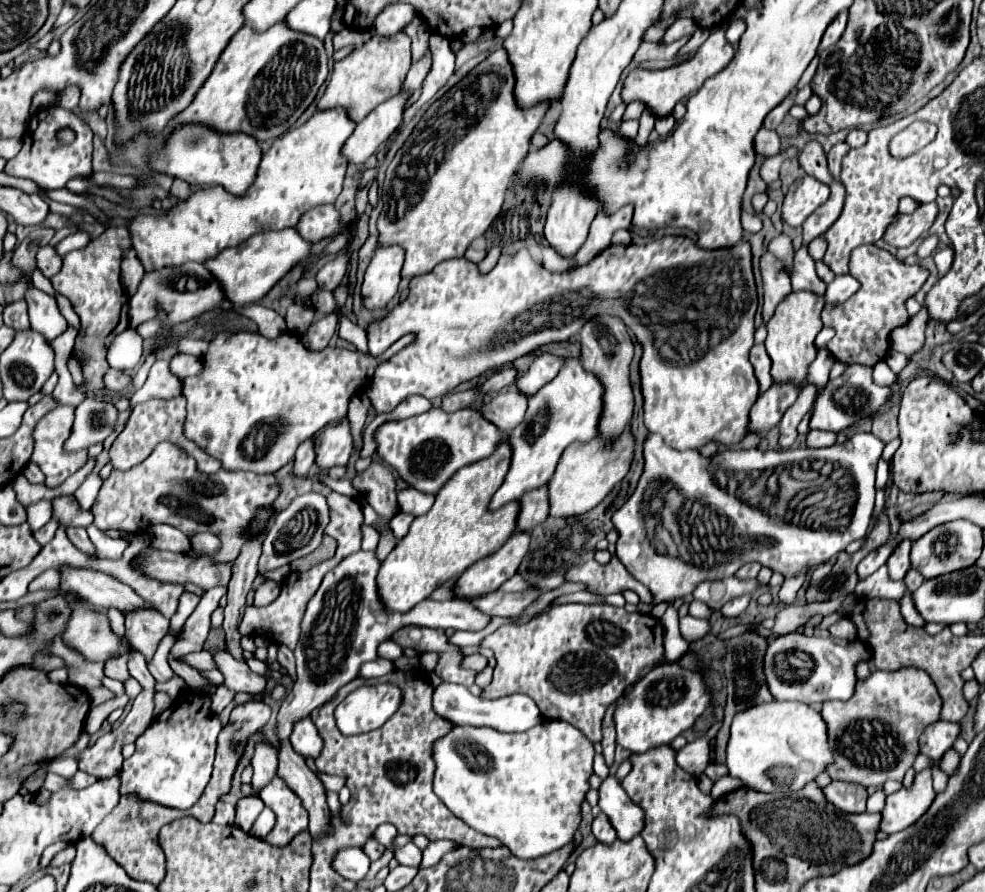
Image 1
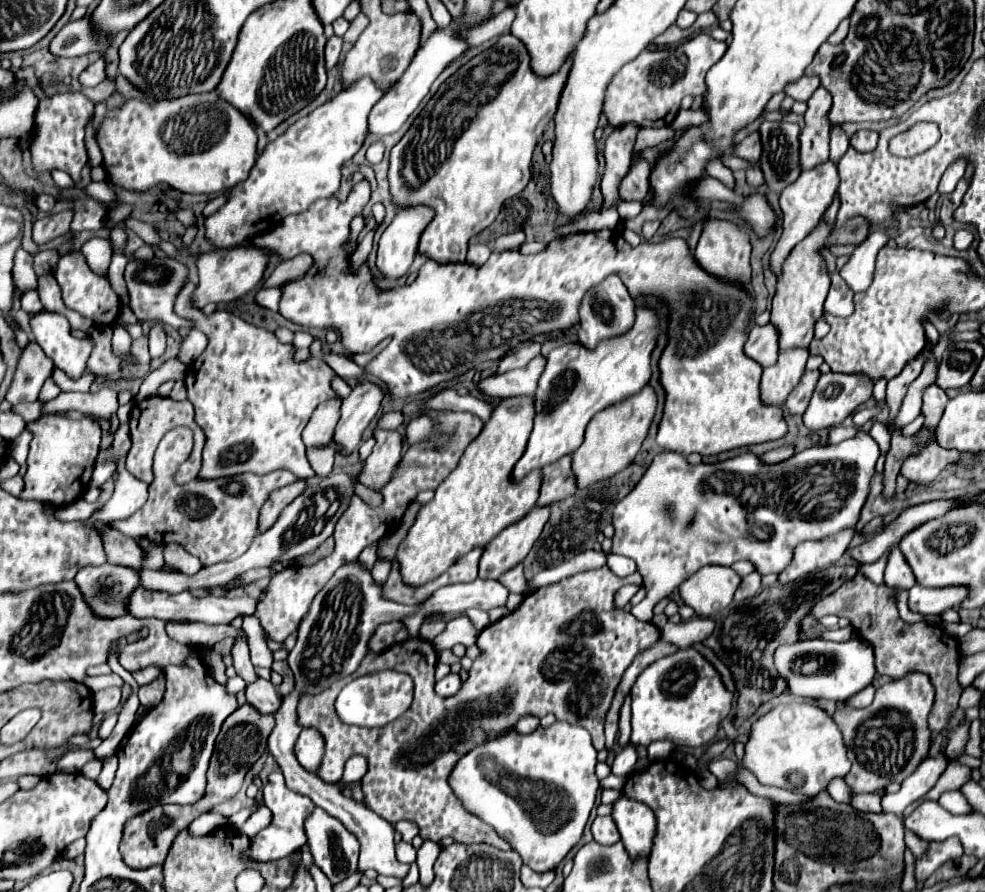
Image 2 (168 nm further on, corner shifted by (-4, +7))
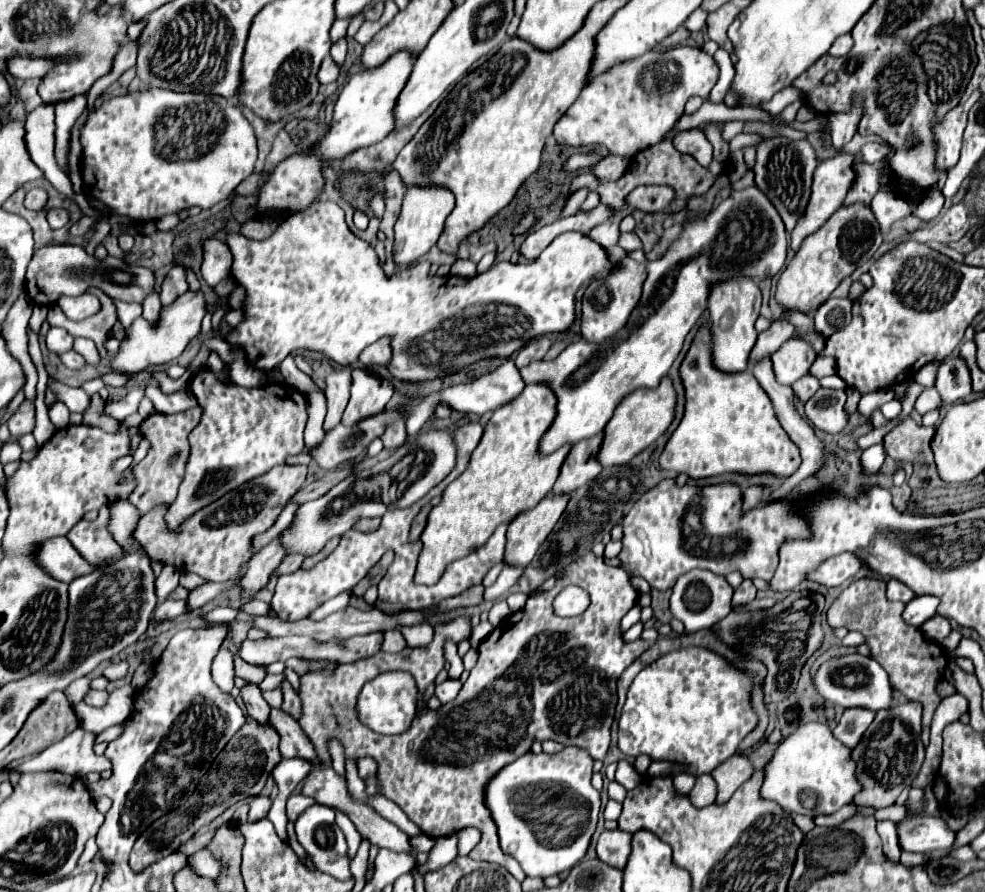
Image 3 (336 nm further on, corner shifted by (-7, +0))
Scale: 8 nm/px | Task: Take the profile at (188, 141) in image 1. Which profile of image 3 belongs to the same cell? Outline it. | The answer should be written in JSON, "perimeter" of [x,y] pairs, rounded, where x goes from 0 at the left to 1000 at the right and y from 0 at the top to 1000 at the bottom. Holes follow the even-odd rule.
{"perimeter":[[[150,99],[146,103],[134,103],[134,105],[128,105],[128,108],[114,110],[89,130],[89,137],[83,143],[81,157],[83,157],[83,170],[85,170],[83,200],[85,200],[85,215],[89,215],[89,222],[104,224],[114,238],[134,242],[134,247],[140,249],[140,251],[148,249],[148,247],[160,247],[162,242],[166,242],[171,238],[179,240],[181,235],[189,235],[193,231],[215,233],[223,224],[229,224],[238,215],[238,211],[258,193],[258,184],[260,184],[260,177],[262,177],[260,152],[258,152],[258,146],[256,146],[254,137],[248,132],[246,123],[242,119],[236,119],[227,108],[215,108],[215,105],[181,105],[181,103]]]}

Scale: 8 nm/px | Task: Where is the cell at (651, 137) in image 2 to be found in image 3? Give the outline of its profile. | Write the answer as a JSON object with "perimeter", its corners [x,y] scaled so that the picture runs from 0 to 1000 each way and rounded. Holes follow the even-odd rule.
{"perimeter":[[[676,155],[674,159],[668,159],[666,164],[658,164],[658,168],[652,168],[652,170],[646,173],[642,179],[644,179],[644,182],[640,184],[638,193],[636,193],[629,202],[625,202],[625,204],[609,206],[609,204],[603,200],[601,193],[593,193],[593,195],[589,195],[589,197],[585,197],[585,200],[581,202],[581,213],[593,211],[593,209],[597,209],[599,213],[607,213],[607,215],[609,215],[609,226],[613,226],[613,229],[617,229],[617,231],[621,231],[621,233],[625,235],[623,242],[621,242],[617,249],[605,253],[605,256],[597,262],[601,269],[609,271],[609,276],[613,276],[613,278],[627,274],[627,267],[629,267],[629,247],[631,247],[634,242],[638,242],[638,240],[644,238],[642,233],[638,233],[638,231],[634,229],[634,222],[636,222],[646,209],[650,209],[650,206],[678,206],[678,209],[682,209],[684,215],[686,215],[686,226],[682,226],[682,231],[678,231],[676,238],[686,238],[686,235],[690,235],[690,233],[696,229],[696,224],[698,224],[703,217],[715,217],[715,215],[723,209],[723,204],[725,204],[725,197],[723,197],[717,188],[713,188],[713,186],[707,182],[707,177],[703,177],[701,173],[688,170],[688,168],[684,166],[684,161],[682,161],[680,155]]]}

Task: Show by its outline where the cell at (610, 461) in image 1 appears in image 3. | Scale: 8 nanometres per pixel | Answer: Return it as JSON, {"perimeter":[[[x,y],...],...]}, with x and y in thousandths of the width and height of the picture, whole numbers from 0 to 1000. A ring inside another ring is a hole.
{"perimeter":[[[672,424],[666,437],[646,437],[646,442],[638,442],[638,446],[634,446],[634,451],[625,455],[625,464],[613,480],[613,493],[605,509],[605,518],[611,525],[638,520],[648,507],[658,502],[664,493],[668,493],[668,489],[674,487],[674,482],[680,478],[684,469],[684,455],[686,439],[682,435],[680,424]]]}

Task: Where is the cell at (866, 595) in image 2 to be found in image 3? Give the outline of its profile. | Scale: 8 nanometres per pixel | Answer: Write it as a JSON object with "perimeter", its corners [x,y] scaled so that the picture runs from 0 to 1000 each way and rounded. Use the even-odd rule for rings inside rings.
{"perimeter":[[[873,648],[867,650],[841,682],[839,693],[845,704],[857,702],[861,706],[871,706],[879,724],[883,726],[883,735],[893,742],[893,747],[904,758],[904,769],[912,776],[916,776],[922,785],[932,785],[938,791],[936,800],[936,832],[942,834],[944,825],[944,809],[946,803],[956,787],[956,783],[950,776],[950,769],[954,760],[958,760],[962,735],[956,726],[956,744],[954,744],[954,724],[940,717],[934,704],[922,702],[916,695],[918,675],[904,675],[899,670],[899,652],[895,648]]]}

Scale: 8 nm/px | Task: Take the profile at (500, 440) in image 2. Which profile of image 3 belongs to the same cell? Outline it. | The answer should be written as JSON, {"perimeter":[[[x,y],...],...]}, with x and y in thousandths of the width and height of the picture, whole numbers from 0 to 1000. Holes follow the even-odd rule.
{"perimeter":[[[536,430],[520,451],[508,455],[495,471],[475,525],[455,543],[449,563],[439,570],[426,601],[428,617],[420,643],[422,655],[443,655],[455,632],[487,614],[508,587],[518,587],[528,574],[542,570],[562,545],[579,500],[550,513],[546,498],[564,466],[564,444],[552,430]]]}

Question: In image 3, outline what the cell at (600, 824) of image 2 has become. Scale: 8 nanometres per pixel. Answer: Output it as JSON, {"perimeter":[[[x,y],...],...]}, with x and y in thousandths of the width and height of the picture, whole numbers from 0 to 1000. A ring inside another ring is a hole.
{"perimeter":[[[613,930],[607,939],[607,962],[619,971],[634,973],[640,960],[640,935],[634,930]]]}

